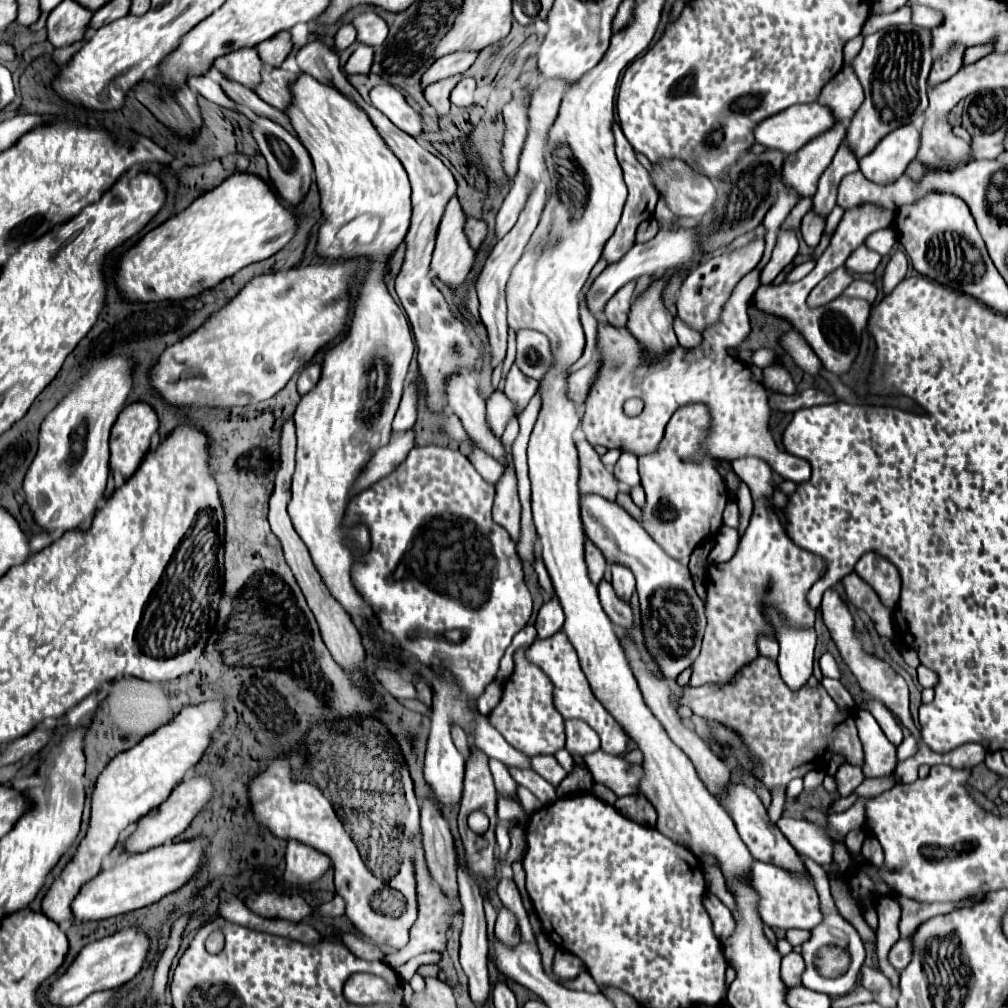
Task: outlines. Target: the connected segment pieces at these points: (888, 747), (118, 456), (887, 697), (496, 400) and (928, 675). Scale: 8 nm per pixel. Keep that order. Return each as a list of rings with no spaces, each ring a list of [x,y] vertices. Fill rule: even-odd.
[[[857,711],[857,729],[859,739],[865,751],[865,765],[861,767],[866,778],[875,778],[879,775],[889,775],[895,769],[895,747],[885,737],[881,727],[875,723],[873,715],[867,711]]]
[[[145,401],[127,405],[111,431],[111,469],[119,469],[125,479],[131,477],[149,451],[157,427],[157,413],[151,405]]]
[[[827,589],[827,591],[825,591],[823,601],[821,601],[821,613],[823,613],[823,621],[825,621],[829,633],[831,633],[833,641],[835,641],[839,653],[841,653],[841,659],[845,661],[845,665],[847,665],[847,667],[851,669],[851,673],[855,675],[859,687],[861,687],[865,693],[873,695],[873,699],[877,699],[877,701],[881,701],[885,707],[889,707],[891,713],[893,713],[895,717],[899,717],[899,721],[901,721],[905,727],[911,729],[913,736],[920,739],[920,731],[916,728],[911,713],[909,713],[909,689],[907,689],[905,679],[903,679],[889,663],[881,661],[877,655],[867,653],[867,651],[863,649],[863,645],[861,645],[861,641],[859,641],[859,637],[857,637],[857,633],[855,633],[853,615],[849,613],[849,607],[843,603],[843,599],[839,597],[837,591],[833,591],[833,589]]]
[[[495,391],[487,399],[487,423],[489,423],[489,427],[497,435],[503,435],[503,431],[507,427],[507,421],[513,419],[513,417],[517,417],[513,401],[503,391]]]
[[[919,665],[919,667],[917,667],[917,673],[919,673],[919,683],[921,683],[921,687],[933,687],[933,685],[937,683],[937,675],[935,675],[931,669]]]

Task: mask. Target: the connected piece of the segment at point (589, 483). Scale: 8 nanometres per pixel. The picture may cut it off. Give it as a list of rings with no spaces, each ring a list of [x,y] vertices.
[[[581,439],[577,443],[579,449],[579,491],[581,495],[601,495],[609,501],[615,501],[619,489],[617,489],[617,479],[613,477],[613,473],[609,473],[605,469],[605,465],[601,463],[601,457],[597,455],[597,451],[593,449],[593,445],[589,445],[585,439]]]

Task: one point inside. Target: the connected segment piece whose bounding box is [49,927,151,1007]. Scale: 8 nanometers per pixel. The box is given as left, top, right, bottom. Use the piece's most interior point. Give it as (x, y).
(114, 960)

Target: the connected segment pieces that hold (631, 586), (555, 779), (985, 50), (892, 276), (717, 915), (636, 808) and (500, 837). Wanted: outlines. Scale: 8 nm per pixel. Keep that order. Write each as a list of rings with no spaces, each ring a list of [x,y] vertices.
[[[611,563],[609,567],[613,573],[613,581],[611,581],[613,589],[617,591],[617,595],[621,599],[627,601],[631,597],[631,593],[635,591],[635,575],[629,573],[629,569],[625,565],[619,565],[619,563]]]
[[[535,755],[531,757],[531,763],[533,763],[533,769],[543,777],[547,779],[549,783],[553,783],[555,787],[567,777],[567,771],[557,763],[557,759],[551,755]]]
[[[977,45],[967,48],[964,53],[963,65],[969,65],[993,51],[992,45]]]
[[[897,249],[891,255],[891,261],[885,267],[885,275],[883,275],[883,295],[889,295],[905,279],[907,267],[909,267],[909,261],[907,261],[905,251]]]
[[[707,893],[705,897],[705,909],[707,913],[711,915],[711,921],[713,921],[713,931],[717,933],[717,937],[721,941],[729,939],[735,931],[735,919],[731,915],[731,911],[713,895],[713,893]]]
[[[633,795],[633,797],[621,797],[615,803],[617,811],[621,811],[623,815],[627,815],[629,819],[641,823],[641,825],[649,825],[655,827],[657,821],[657,813],[653,811],[653,805],[641,797],[641,795]]]
[[[497,827],[497,845],[499,845],[499,851],[501,851],[501,855],[499,855],[499,859],[501,861],[505,861],[505,857],[507,857],[507,853],[509,853],[509,847],[511,847],[511,843],[509,843],[509,833],[507,833],[507,829],[505,827]]]

